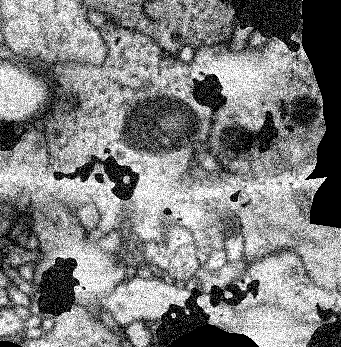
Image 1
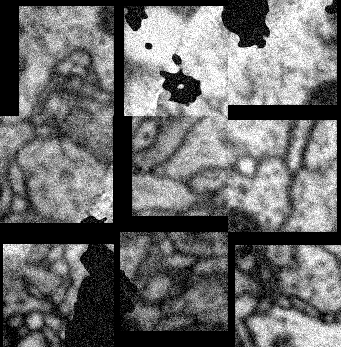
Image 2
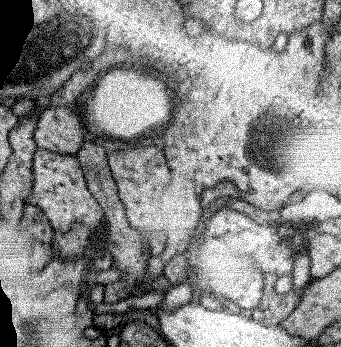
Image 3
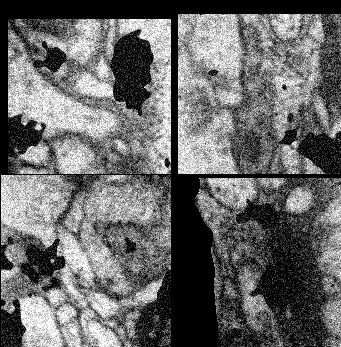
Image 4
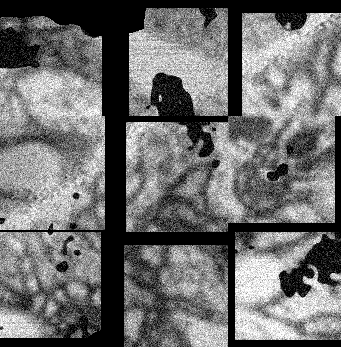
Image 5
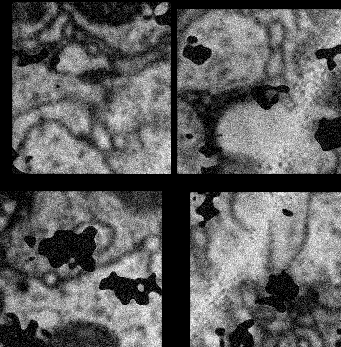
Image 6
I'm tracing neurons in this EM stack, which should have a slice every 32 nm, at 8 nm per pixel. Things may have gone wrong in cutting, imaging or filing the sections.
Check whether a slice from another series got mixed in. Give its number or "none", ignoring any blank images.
4

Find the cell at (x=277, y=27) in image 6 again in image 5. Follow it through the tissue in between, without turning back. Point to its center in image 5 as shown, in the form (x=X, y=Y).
(x=19, y=115)

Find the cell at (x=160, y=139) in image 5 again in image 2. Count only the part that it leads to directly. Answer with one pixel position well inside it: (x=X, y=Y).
(x=312, y=97)

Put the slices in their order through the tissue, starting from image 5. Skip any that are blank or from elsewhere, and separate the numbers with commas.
5, 2, 1, 3, 6

